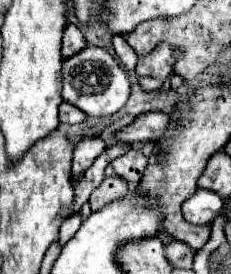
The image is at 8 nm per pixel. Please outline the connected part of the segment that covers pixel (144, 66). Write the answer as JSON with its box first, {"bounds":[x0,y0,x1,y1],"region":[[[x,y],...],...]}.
{"bounds":[136,43,178,79],"region":[[[158,43],[156,49],[144,57],[138,59],[136,75],[138,77],[158,77],[166,79],[174,71],[174,63],[178,59],[178,51],[174,51],[168,43]]]}

